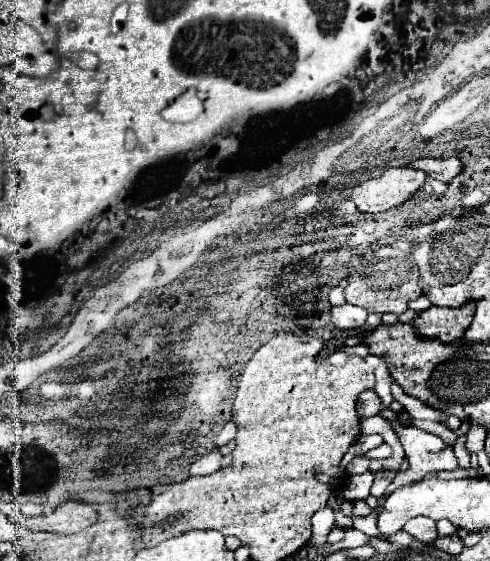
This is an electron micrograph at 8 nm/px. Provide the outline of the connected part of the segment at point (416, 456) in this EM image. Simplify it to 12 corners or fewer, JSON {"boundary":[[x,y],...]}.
{"boundary":[[393,423],[409,459],[387,491],[425,473],[459,467],[453,447],[413,425]]}

